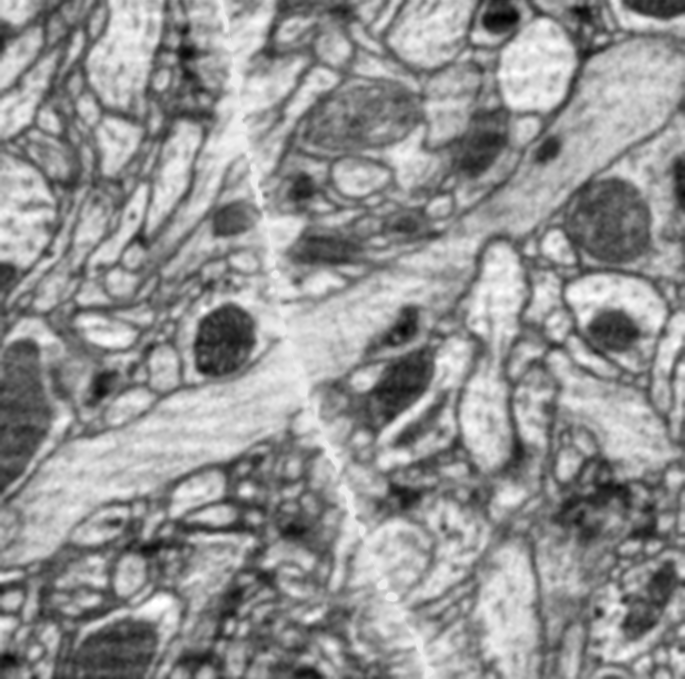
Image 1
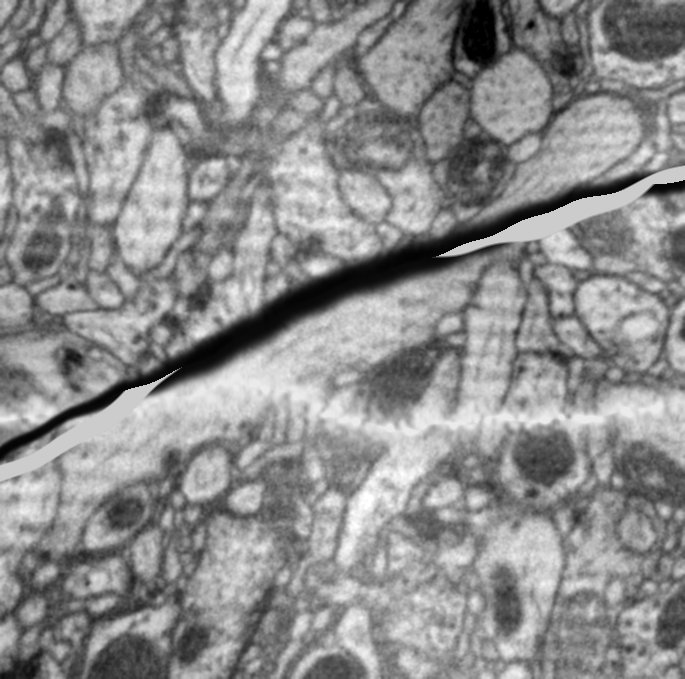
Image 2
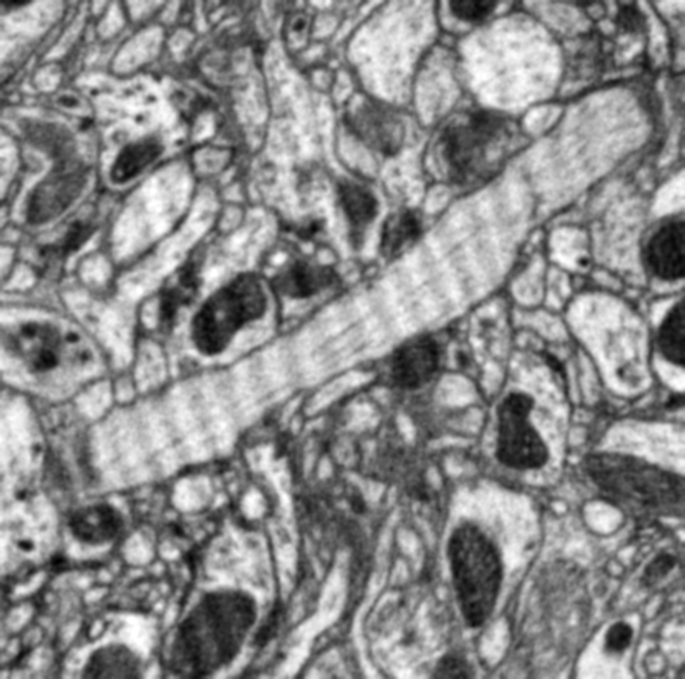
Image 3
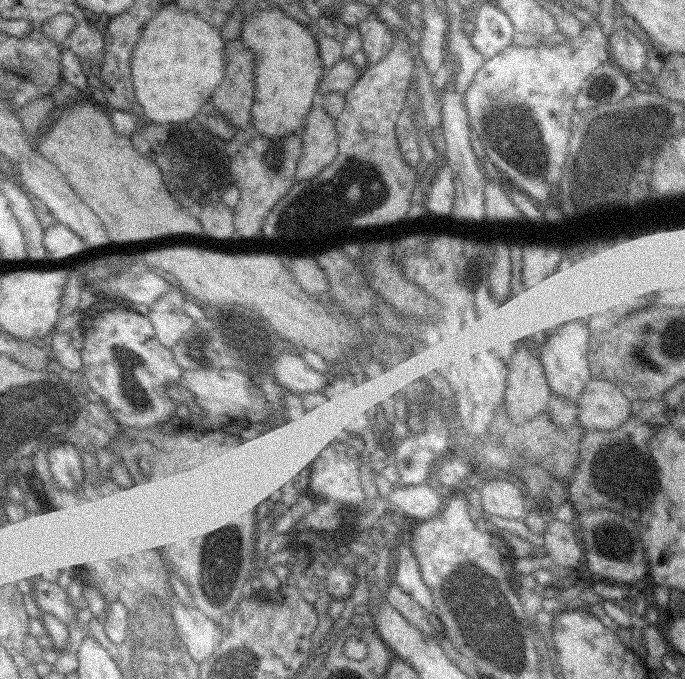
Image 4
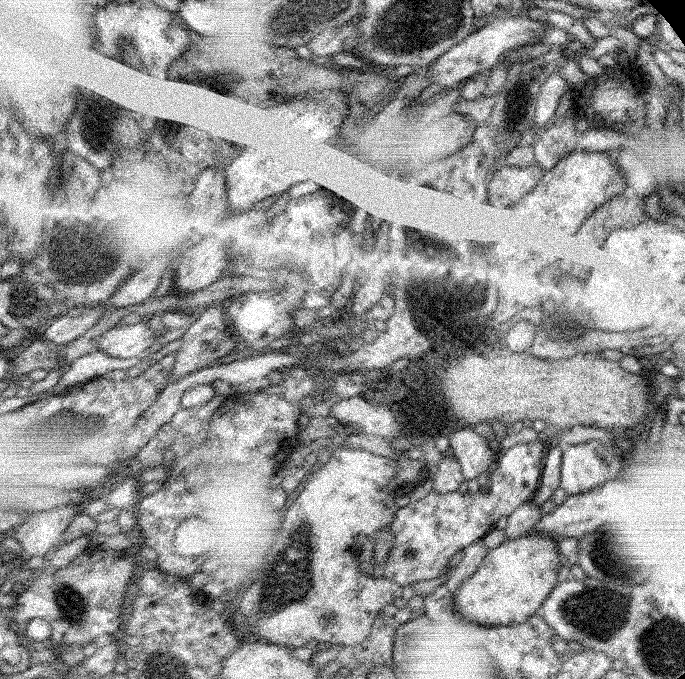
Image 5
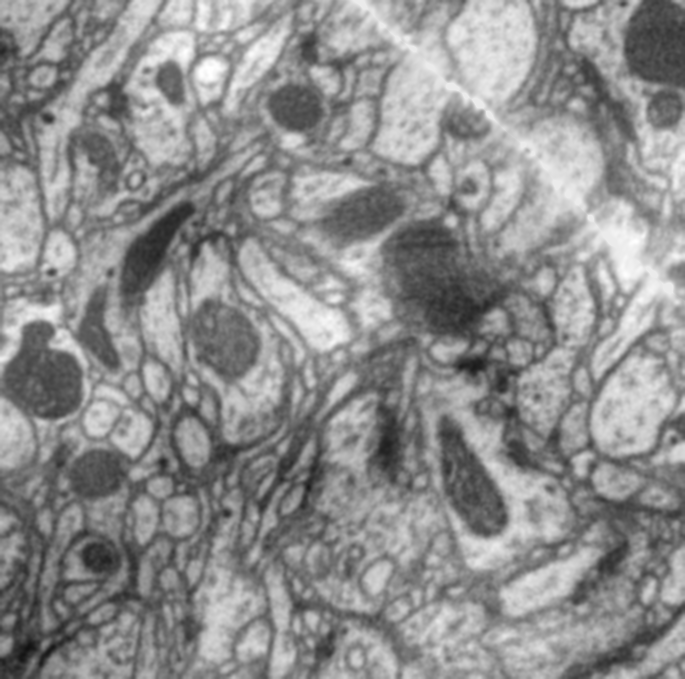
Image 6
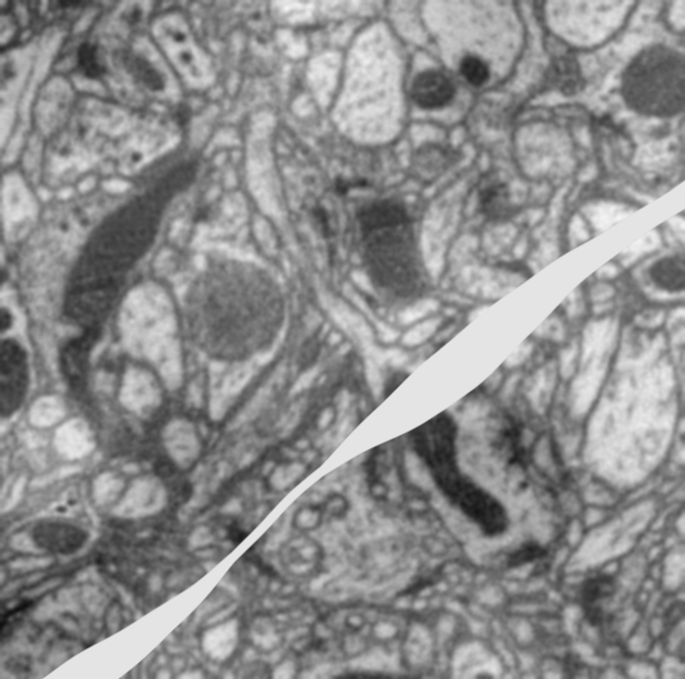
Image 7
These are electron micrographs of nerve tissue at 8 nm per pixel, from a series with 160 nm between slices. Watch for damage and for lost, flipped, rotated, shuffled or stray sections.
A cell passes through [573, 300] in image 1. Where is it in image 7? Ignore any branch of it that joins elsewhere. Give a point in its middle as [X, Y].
[627, 436]

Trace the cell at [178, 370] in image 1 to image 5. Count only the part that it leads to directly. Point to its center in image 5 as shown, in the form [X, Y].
[201, 267]

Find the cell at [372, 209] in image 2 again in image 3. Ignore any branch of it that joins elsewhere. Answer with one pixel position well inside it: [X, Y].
[358, 155]

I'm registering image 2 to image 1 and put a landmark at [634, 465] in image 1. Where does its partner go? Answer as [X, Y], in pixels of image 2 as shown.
[658, 465]

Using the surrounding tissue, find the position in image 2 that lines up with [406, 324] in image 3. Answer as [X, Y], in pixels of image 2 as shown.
[393, 319]

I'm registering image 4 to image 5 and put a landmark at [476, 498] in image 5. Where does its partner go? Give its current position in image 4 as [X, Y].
[120, 303]

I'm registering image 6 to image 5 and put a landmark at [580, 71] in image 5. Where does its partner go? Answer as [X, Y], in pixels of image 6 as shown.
[322, 37]

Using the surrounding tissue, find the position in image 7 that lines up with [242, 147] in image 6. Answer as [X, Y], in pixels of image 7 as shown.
[225, 107]

